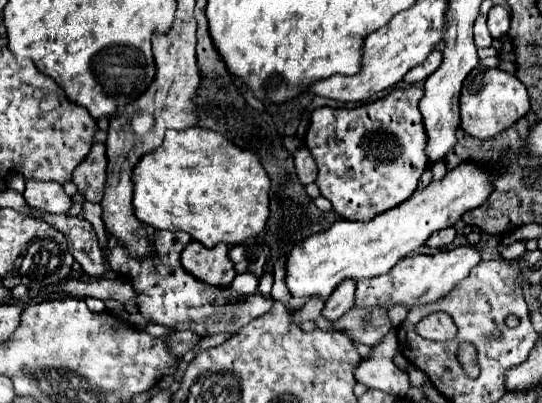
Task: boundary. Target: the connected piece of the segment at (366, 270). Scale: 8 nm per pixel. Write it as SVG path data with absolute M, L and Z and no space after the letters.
M472 161L458 165L440 183L430 183L426 189L416 191L404 205L398 205L372 221L336 221L330 229L310 235L298 243L286 261L286 285L290 291L290 309L298 311L310 297L328 299L330 293L344 279L364 279L386 275L398 259L410 255L426 243L426 239L440 229L452 227L466 211L482 205L490 195L490 173Z

